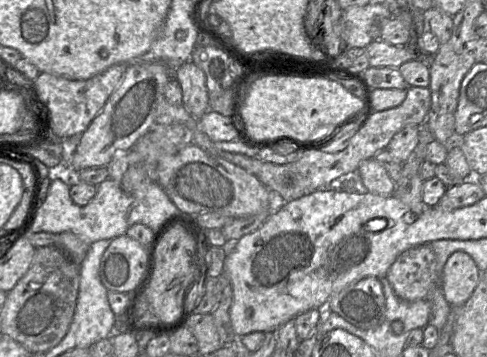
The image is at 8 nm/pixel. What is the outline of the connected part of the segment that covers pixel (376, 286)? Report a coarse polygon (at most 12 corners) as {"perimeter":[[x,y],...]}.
{"perimeter":[[366,277],[330,298],[328,308],[360,329],[386,312],[380,279]]}

